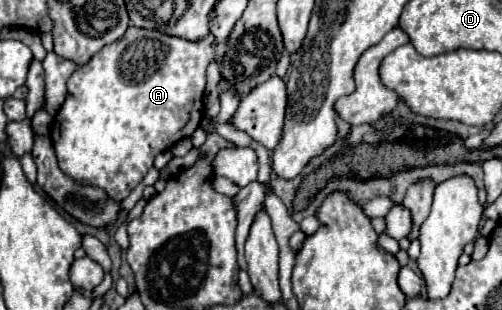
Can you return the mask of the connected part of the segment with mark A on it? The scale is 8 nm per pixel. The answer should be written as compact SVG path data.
M130 26L126 30L126 34L116 42L116 44L108 44L104 46L86 66L80 66L68 80L68 94L66 94L66 100L62 104L62 108L58 110L58 114L54 116L52 124L50 124L50 138L52 138L52 144L54 144L54 150L56 150L56 158L58 158L58 166L64 174L68 174L74 182L78 184L90 184L90 186L98 186L102 188L112 200L116 202L122 202L142 180L144 176L148 174L148 170L154 166L154 158L172 148L178 140L190 136L202 116L204 116L204 102L202 102L202 96L204 96L204 84L206 84L206 66L210 60L218 58L222 62L222 56L226 52L226 44L218 44L216 48L212 46L212 34L206 36L204 40L200 40L200 44L192 44L188 40L180 40L180 38L174 38L174 36L166 36L158 30L144 30L144 28L136 28L136 26Z

